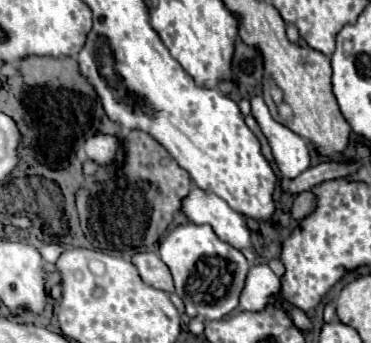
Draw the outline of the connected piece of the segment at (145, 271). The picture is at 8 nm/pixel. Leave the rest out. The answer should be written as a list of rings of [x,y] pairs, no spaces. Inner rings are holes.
[[[136,253],[132,257],[132,263],[136,265],[144,283],[148,283],[154,289],[174,293],[170,271],[166,269],[166,265],[162,265],[162,259],[156,253]]]

